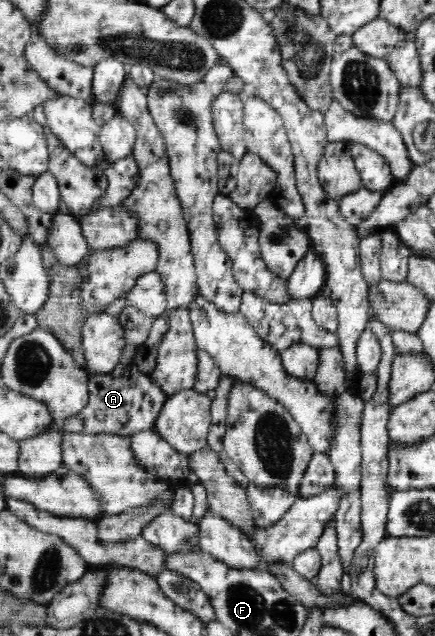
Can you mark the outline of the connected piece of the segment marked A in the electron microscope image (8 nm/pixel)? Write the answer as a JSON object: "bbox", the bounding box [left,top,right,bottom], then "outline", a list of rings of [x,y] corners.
{"bbox":[61,363,168,437],"outline":[[[133,363],[126,367],[118,364],[111,374],[89,377],[87,405],[79,413],[64,419],[61,425],[65,432],[130,437],[154,427],[157,414],[167,398],[168,395]]]}

